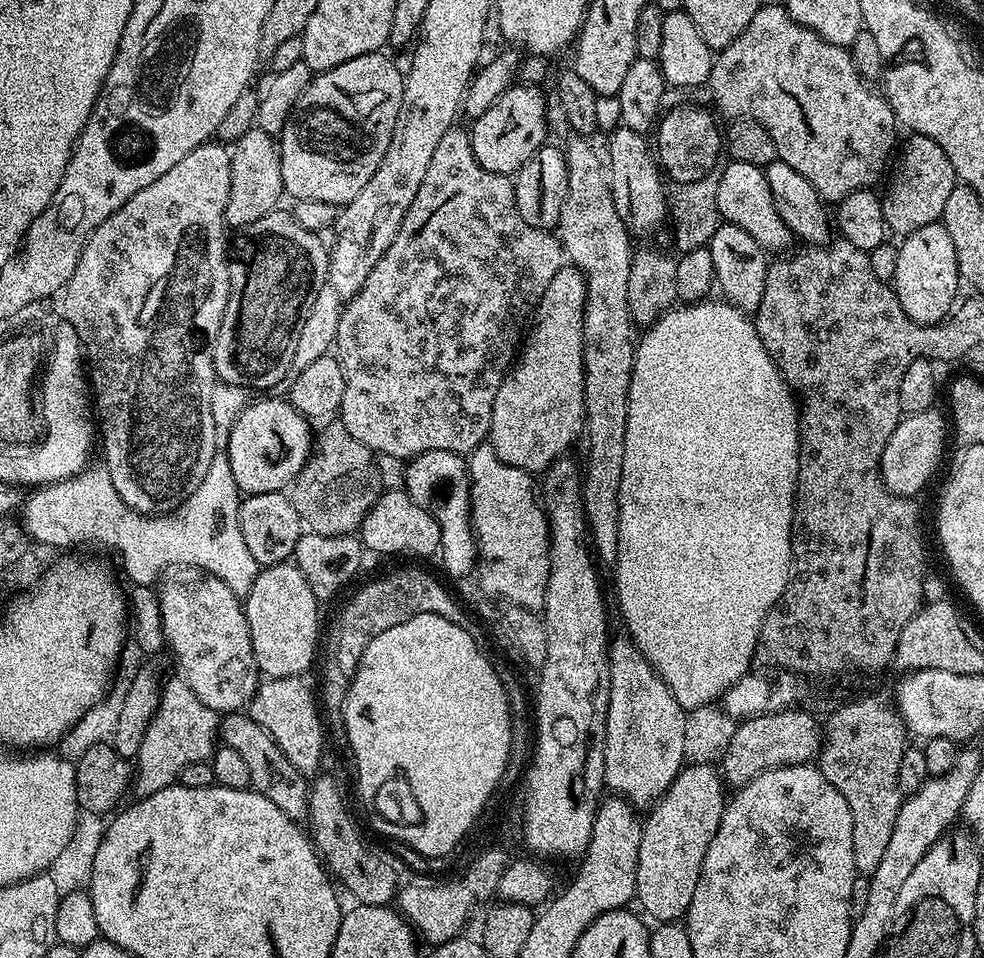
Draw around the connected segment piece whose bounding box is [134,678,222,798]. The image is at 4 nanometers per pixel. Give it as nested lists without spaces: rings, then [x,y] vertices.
[[[183,678],[177,680],[165,679],[160,693],[160,704],[153,714],[149,728],[142,738],[141,748],[134,759],[134,792],[137,797],[143,798],[154,794],[163,788],[170,788],[180,779],[180,771],[194,762],[211,761],[213,752],[218,747],[218,733],[222,728],[221,717],[205,702],[199,700],[194,690]]]

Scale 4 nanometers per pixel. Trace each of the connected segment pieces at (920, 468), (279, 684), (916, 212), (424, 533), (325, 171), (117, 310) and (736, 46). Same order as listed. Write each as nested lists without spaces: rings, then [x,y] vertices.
[[[929,410],[927,412],[913,412],[911,414],[905,415],[901,419],[900,425],[894,430],[894,434],[890,434],[890,442],[886,442],[886,450],[882,450],[882,462],[880,463],[880,477],[884,480],[884,485],[892,491],[895,496],[907,496],[909,498],[919,497],[919,492],[923,490],[928,484],[928,479],[936,472],[936,467],[940,464],[940,455],[944,452],[944,424],[946,428],[946,420],[936,413],[936,410]]]
[[[287,676],[281,680],[265,679],[257,688],[246,711],[254,718],[254,722],[261,724],[272,735],[278,746],[282,746],[286,758],[290,758],[290,762],[294,762],[294,766],[298,766],[300,772],[316,774],[321,771],[320,759],[324,756],[324,728],[320,725],[320,712],[316,709],[316,700],[304,682],[299,676]]]
[[[913,133],[904,146],[901,145],[896,159],[898,162],[891,169],[892,178],[888,194],[881,199],[885,227],[897,237],[903,238],[930,223],[937,223],[944,214],[946,201],[958,183],[956,171],[946,157],[942,146],[925,135]]]
[[[403,490],[381,491],[374,506],[360,523],[358,539],[365,549],[384,556],[432,556],[440,551],[440,527],[427,508],[418,506],[414,498]]]
[[[383,51],[362,54],[358,58],[350,58],[350,62],[342,62],[342,66],[334,66],[334,70],[326,70],[313,75],[310,86],[306,86],[306,90],[298,98],[298,102],[286,122],[286,126],[280,131],[278,137],[284,191],[289,197],[292,196],[291,199],[293,201],[330,202],[337,206],[343,206],[354,198],[358,198],[358,193],[362,190],[362,186],[366,186],[366,182],[370,182],[370,178],[374,178],[374,170],[378,170],[382,158],[386,158],[386,150],[390,146],[390,138],[394,134],[394,126],[398,122],[398,110],[402,106],[402,94],[404,93],[405,73],[390,57],[384,55]]]
[[[209,142],[190,150],[178,166],[173,166],[158,178],[158,182],[150,182],[130,202],[126,202],[102,226],[90,234],[86,246],[82,250],[82,258],[78,258],[78,266],[74,266],[74,274],[70,274],[68,284],[62,289],[64,296],[64,319],[74,326],[80,339],[83,355],[86,357],[86,375],[90,381],[91,391],[94,393],[94,412],[98,417],[98,436],[104,439],[103,467],[108,469],[110,482],[114,482],[114,490],[136,512],[144,516],[162,516],[175,512],[183,504],[184,499],[206,478],[206,470],[210,470],[210,462],[216,456],[216,427],[214,414],[210,414],[210,398],[218,383],[214,370],[212,348],[218,338],[218,330],[222,326],[224,311],[228,305],[228,291],[230,290],[230,274],[228,273],[229,257],[224,257],[224,232],[226,225],[226,198],[230,194],[230,162],[231,151],[219,142]]]
[[[776,2],[776,4],[761,3],[758,14],[754,14],[754,18],[750,18],[750,26],[746,26],[746,30],[742,34],[738,34],[738,38],[734,38],[734,42],[730,42],[730,46],[721,48],[715,53],[712,61],[712,73],[708,79],[707,87],[712,88],[712,96],[716,99],[717,104],[715,104],[715,107],[721,117],[728,116],[727,118],[753,120],[762,126],[766,126],[770,138],[774,138],[778,159],[786,162],[786,166],[794,166],[794,170],[798,170],[798,174],[802,174],[802,178],[806,178],[806,182],[810,182],[810,186],[814,186],[814,190],[818,190],[820,199],[825,202],[831,202],[831,200],[839,202],[846,199],[851,192],[862,192],[876,186],[872,184],[879,182],[880,175],[884,172],[884,167],[886,167],[886,172],[890,164],[888,155],[893,155],[898,144],[898,140],[896,142],[898,121],[894,110],[888,104],[888,97],[883,94],[875,96],[868,89],[871,88],[869,81],[865,80],[860,71],[856,69],[856,63],[852,61],[851,51],[826,42],[818,34],[814,34],[814,30],[794,22],[794,18],[790,18],[790,14],[784,9],[783,3],[780,2]]]

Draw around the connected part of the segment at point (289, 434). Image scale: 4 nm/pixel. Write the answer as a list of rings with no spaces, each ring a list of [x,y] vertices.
[[[287,399],[249,403],[234,422],[226,445],[230,470],[234,470],[234,482],[238,482],[241,493],[284,492],[312,455],[314,432],[308,428],[310,421]]]

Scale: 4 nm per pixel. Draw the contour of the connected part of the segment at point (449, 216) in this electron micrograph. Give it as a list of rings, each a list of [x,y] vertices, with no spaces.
[[[453,126],[446,130],[446,134],[442,134],[442,139],[438,142],[438,147],[434,149],[430,166],[426,169],[426,178],[422,178],[422,186],[418,186],[418,194],[414,194],[414,202],[410,202],[410,210],[406,210],[406,218],[402,218],[402,226],[394,242],[386,250],[386,254],[378,258],[378,266],[370,270],[370,278],[366,278],[360,293],[347,301],[346,307],[341,311],[334,352],[346,374],[346,391],[342,394],[339,423],[344,424],[346,430],[350,430],[350,434],[354,434],[354,438],[358,438],[358,442],[365,444],[374,454],[385,452],[401,462],[407,462],[412,457],[421,456],[430,450],[470,454],[479,444],[488,440],[498,386],[502,386],[508,369],[518,355],[522,344],[521,333],[525,331],[530,317],[535,313],[542,294],[546,294],[546,286],[550,286],[554,274],[558,274],[565,260],[566,253],[559,239],[551,231],[530,226],[526,218],[522,218],[516,201],[513,177],[483,168],[474,156],[471,135],[465,129],[463,132],[460,126]]]

